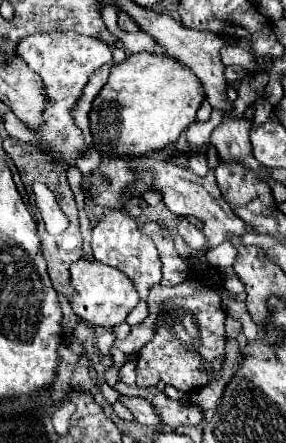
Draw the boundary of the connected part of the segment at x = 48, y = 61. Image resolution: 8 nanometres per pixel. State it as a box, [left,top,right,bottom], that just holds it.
[18,32,112,168]

